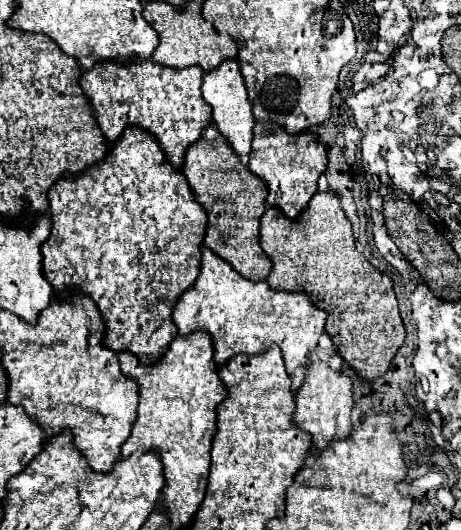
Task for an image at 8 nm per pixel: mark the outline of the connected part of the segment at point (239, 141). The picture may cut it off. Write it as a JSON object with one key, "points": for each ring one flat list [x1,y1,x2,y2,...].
{"points":[[236,59,222,61,222,65,218,65,216,69,204,73,204,77,202,77,202,95,204,95,204,101,208,105,212,105,212,119,216,123,216,127,220,129,220,133,230,141,232,149,242,159,246,159,250,149,252,149,252,137,254,137,252,129,256,125,256,119,252,115,252,103,248,101,248,93,246,93,242,75,240,75,238,61]]}

